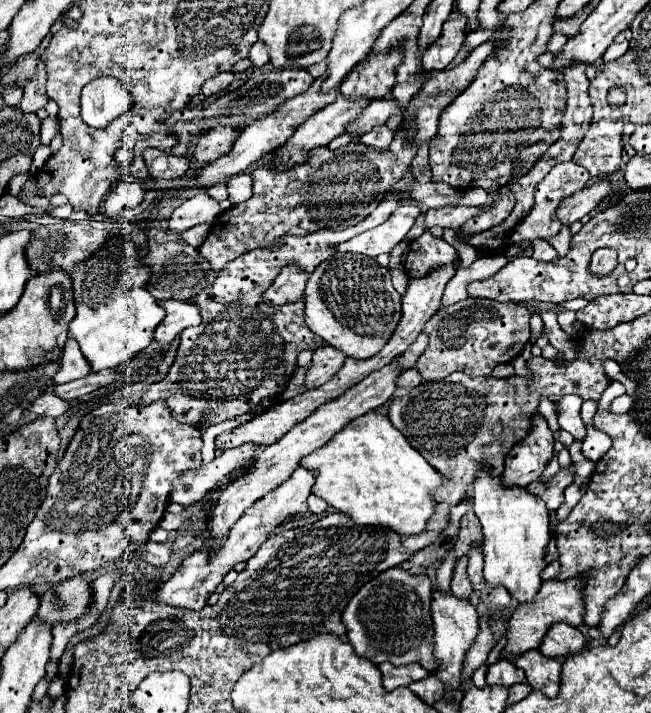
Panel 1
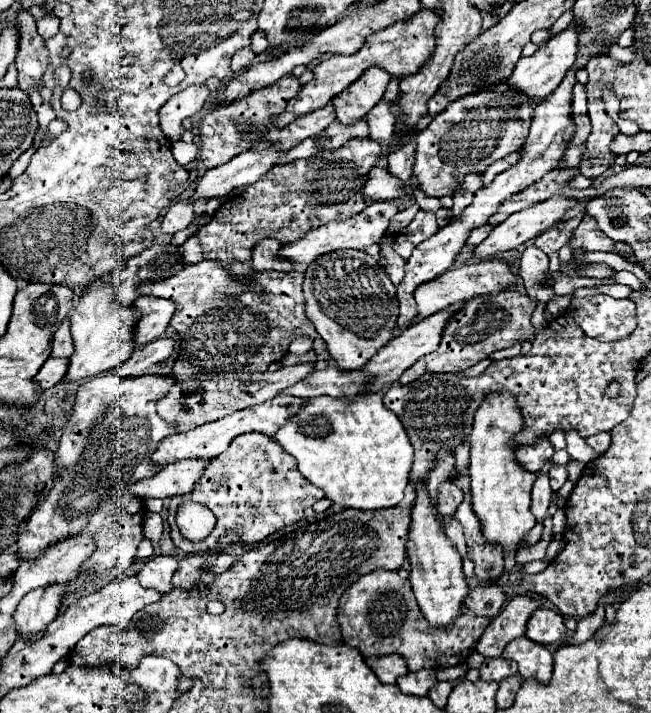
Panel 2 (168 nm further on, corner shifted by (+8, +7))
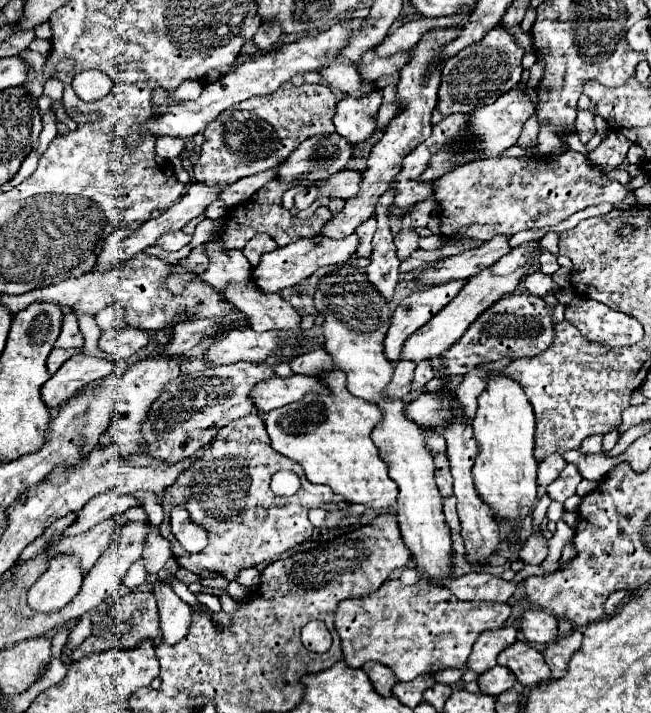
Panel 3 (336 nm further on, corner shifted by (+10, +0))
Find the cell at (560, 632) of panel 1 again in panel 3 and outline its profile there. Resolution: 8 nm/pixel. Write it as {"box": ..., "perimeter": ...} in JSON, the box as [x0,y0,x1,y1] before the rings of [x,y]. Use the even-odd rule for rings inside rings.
{"box":[521,610,557,644],"perimeter":[[[525,610],[521,616],[521,632],[531,644],[551,644],[557,640],[557,618],[543,610]]]}

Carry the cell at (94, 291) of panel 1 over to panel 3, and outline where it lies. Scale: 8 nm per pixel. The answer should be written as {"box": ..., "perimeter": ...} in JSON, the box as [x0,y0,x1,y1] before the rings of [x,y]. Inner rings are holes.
{"box":[41,354,115,408],"perimeter":[[[75,354],[69,358],[45,384],[41,390],[41,398],[47,408],[59,408],[77,390],[91,384],[93,380],[107,378],[115,370],[115,364],[101,358],[91,358],[87,354]]]}

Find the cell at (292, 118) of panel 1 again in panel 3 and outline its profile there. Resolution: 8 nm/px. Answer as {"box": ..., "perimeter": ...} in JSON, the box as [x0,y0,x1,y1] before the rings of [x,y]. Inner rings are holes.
{"box":[357,48,413,82],"perimeter":[[[373,48],[373,50],[369,50],[369,54],[365,54],[365,58],[361,60],[361,66],[357,66],[357,68],[361,70],[361,76],[367,82],[375,82],[379,76],[399,72],[411,58],[413,58],[413,54],[409,54],[409,58],[405,58],[405,54],[395,54],[393,58],[377,58],[375,48]]]}

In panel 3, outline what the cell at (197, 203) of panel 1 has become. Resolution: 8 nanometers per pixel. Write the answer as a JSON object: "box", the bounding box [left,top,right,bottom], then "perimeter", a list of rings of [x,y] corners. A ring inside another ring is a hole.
{"box":[157,230,191,252],"perimeter":[[[181,230],[179,232],[173,232],[173,234],[165,234],[165,238],[159,238],[157,240],[157,246],[167,250],[167,252],[177,252],[181,250],[183,246],[187,246],[191,242],[191,236],[183,234]]]}

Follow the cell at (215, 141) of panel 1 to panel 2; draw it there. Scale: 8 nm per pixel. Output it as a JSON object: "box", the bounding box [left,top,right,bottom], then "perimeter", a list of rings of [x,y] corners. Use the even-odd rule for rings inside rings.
{"box":[199,75,335,169],"perimeter":[[[287,75],[269,87],[257,89],[243,99],[237,99],[229,105],[221,105],[219,109],[213,109],[211,113],[207,113],[199,123],[199,159],[209,169],[213,169],[217,165],[231,161],[235,155],[239,155],[243,151],[267,147],[267,143],[279,143],[279,147],[291,149],[291,147],[299,145],[303,139],[321,133],[335,119],[335,109],[331,103],[327,103],[325,107],[317,109],[311,115],[303,115],[303,117],[295,119],[293,123],[289,123],[283,129],[275,129],[271,125],[271,117],[277,115],[279,111],[285,111],[285,103],[299,93],[299,87],[301,85],[299,85],[297,77]]]}

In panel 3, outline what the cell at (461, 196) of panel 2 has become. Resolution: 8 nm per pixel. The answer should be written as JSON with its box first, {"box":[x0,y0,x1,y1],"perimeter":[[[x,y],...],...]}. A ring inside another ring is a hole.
{"box":[433,150,629,240],"perimeter":[[[567,150],[561,156],[529,156],[529,158],[507,158],[507,156],[493,156],[481,162],[469,162],[445,174],[433,182],[435,198],[441,204],[441,234],[447,238],[475,238],[475,240],[491,240],[497,234],[505,234],[507,238],[521,230],[531,228],[547,228],[555,226],[557,222],[567,220],[577,210],[599,202],[621,202],[629,192],[617,180],[607,178],[603,172],[591,168],[583,154]]]}

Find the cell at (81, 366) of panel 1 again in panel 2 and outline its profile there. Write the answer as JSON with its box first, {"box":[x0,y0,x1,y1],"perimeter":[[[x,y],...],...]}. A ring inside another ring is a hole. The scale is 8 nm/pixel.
{"box":[51,319,73,359],"perimeter":[[[65,319],[61,323],[61,327],[57,329],[55,337],[53,337],[53,343],[51,343],[51,349],[53,349],[53,357],[63,357],[63,359],[69,359],[71,353],[73,353],[73,339],[71,339],[71,333],[69,333],[69,319]]]}

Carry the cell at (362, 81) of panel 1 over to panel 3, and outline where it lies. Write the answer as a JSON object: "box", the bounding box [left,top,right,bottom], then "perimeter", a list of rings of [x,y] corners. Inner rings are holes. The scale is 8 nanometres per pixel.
{"box":[333,92,381,144],"perimeter":[[[381,92],[367,94],[365,98],[345,96],[333,118],[337,132],[351,144],[361,144],[377,130],[377,112],[381,106]]]}

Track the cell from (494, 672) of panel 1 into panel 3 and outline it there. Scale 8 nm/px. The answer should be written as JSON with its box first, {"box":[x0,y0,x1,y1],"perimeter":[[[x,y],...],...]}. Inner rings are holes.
{"box":[477,666,515,696],"perimeter":[[[495,666],[487,672],[483,672],[477,680],[479,684],[479,690],[483,694],[489,694],[489,696],[499,696],[501,692],[513,688],[515,684],[515,676],[509,668],[503,668],[503,666]]]}

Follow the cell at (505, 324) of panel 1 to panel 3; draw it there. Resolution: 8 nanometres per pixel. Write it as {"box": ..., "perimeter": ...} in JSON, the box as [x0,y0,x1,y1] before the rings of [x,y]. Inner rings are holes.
{"box":[445,294,555,374],"perimeter":[[[509,294],[495,302],[489,310],[485,310],[473,324],[471,328],[445,352],[445,366],[449,366],[449,374],[467,374],[481,362],[493,362],[501,358],[533,358],[541,352],[545,352],[555,338],[555,324],[553,324],[553,306],[547,306],[543,298],[533,296],[533,294]]]}

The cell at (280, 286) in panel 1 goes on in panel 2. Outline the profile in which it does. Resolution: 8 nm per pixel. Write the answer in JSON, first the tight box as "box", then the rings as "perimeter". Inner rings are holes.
{"box":[251,239,297,273],"perimeter":[[[265,239],[255,245],[251,263],[259,265],[259,267],[271,267],[281,273],[291,273],[297,263],[293,263],[291,259],[283,259],[279,255],[279,249],[281,249],[281,243],[277,239]]]}

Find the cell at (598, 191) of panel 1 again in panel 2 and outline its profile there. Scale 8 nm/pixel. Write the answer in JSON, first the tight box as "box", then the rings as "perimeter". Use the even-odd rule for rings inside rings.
{"box":[473,195,577,259],"perimeter":[[[555,195],[553,199],[541,201],[541,203],[533,205],[533,207],[529,207],[529,209],[517,211],[517,213],[513,213],[509,219],[505,219],[503,223],[499,223],[499,225],[491,231],[491,235],[489,235],[483,243],[479,243],[479,245],[473,249],[473,253],[475,253],[475,257],[479,257],[479,259],[489,259],[489,257],[495,257],[495,253],[515,249],[515,247],[519,247],[519,245],[523,245],[523,243],[535,239],[535,237],[537,237],[539,233],[543,233],[545,229],[553,227],[553,225],[555,225],[557,221],[561,221],[561,217],[563,217],[567,211],[571,211],[575,205],[577,205],[577,199],[571,199],[571,197],[565,197],[565,195]]]}

